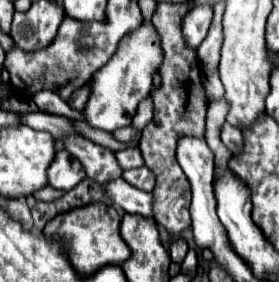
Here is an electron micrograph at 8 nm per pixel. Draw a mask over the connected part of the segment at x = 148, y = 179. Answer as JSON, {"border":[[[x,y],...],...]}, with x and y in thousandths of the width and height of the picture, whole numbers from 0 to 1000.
{"border":[[[516,585],[516,592],[495,592],[495,599],[466,599],[437,621],[466,656],[509,670],[509,677],[545,677],[552,656],[559,656],[559,635],[552,635],[552,613]]]}

